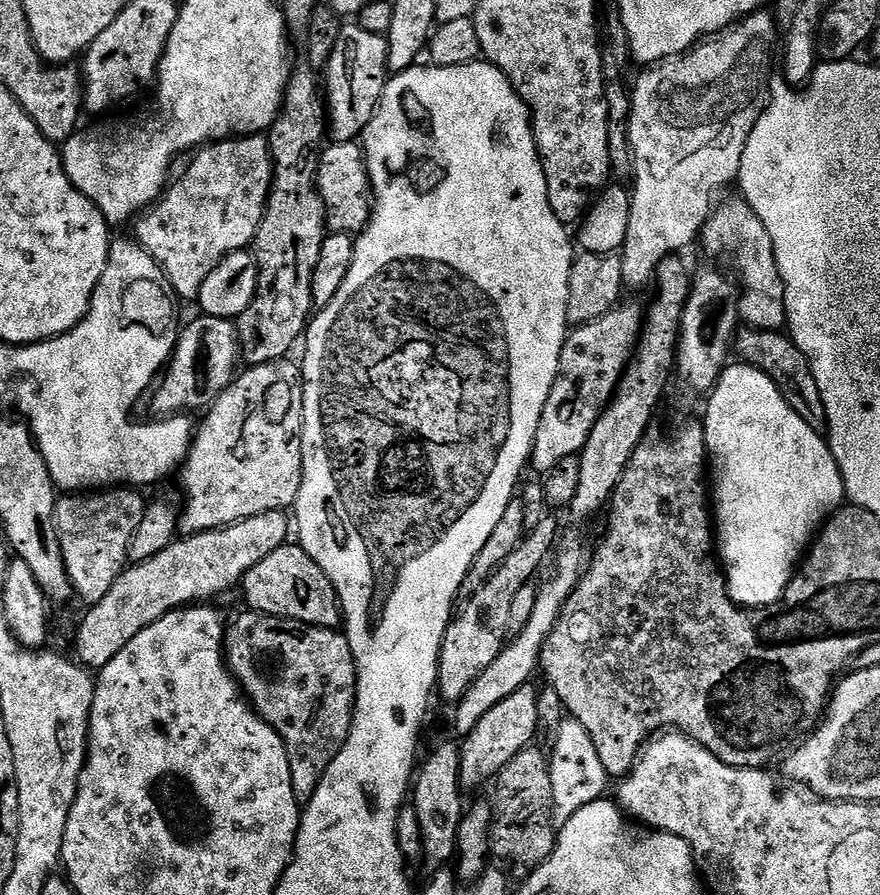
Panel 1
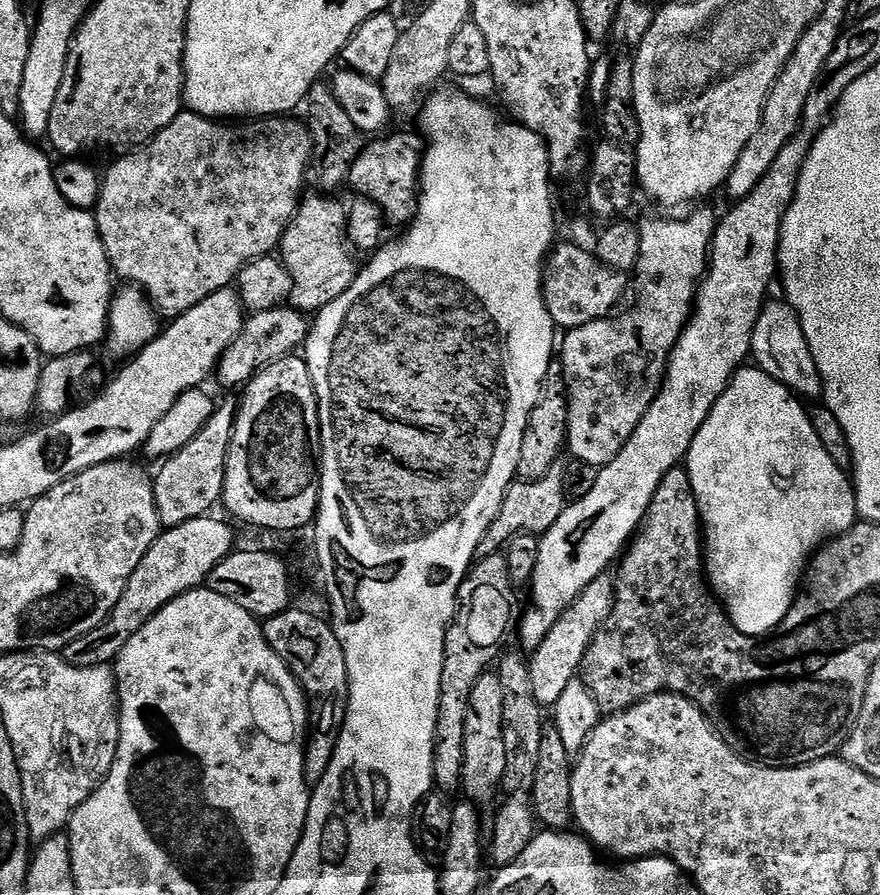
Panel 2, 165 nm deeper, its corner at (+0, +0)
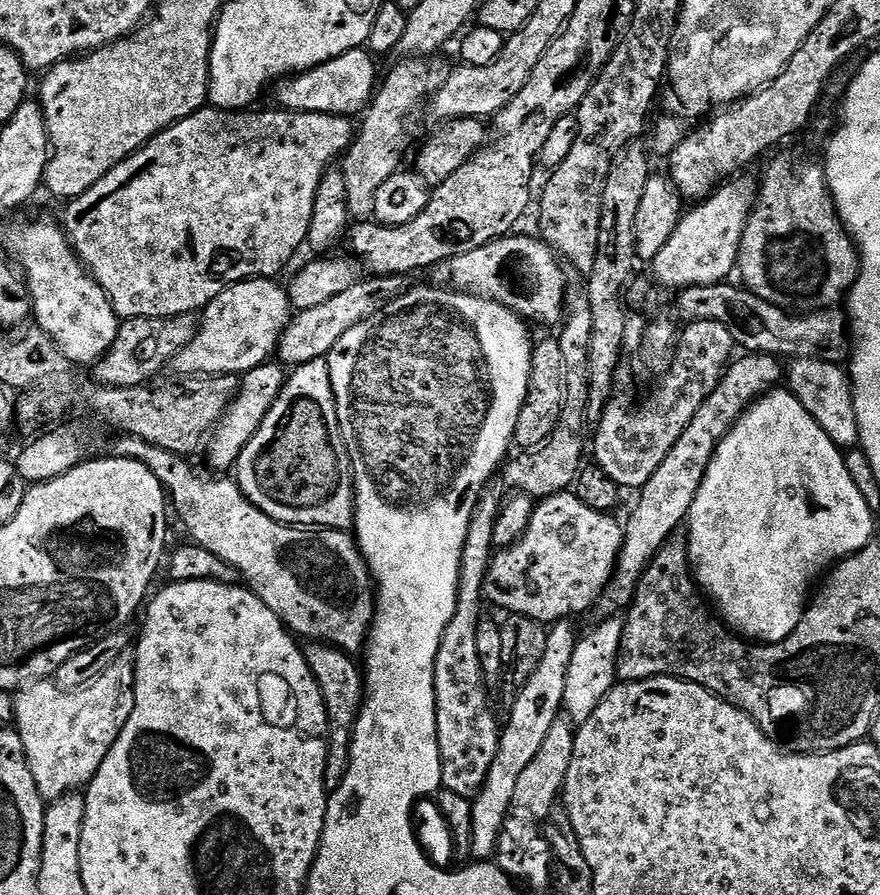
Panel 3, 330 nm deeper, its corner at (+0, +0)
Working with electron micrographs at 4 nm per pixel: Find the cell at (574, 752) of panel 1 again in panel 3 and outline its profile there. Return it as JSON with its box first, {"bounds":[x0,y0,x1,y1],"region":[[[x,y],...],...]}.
{"bounds":[563,620,624,725],"region":[[[604,620],[596,624],[588,633],[581,635],[576,642],[574,658],[570,658],[570,670],[566,670],[566,694],[564,695],[563,711],[570,717],[573,725],[585,724],[598,710],[602,698],[611,688],[616,687],[618,677],[616,663],[618,650],[624,633],[624,620]]]}

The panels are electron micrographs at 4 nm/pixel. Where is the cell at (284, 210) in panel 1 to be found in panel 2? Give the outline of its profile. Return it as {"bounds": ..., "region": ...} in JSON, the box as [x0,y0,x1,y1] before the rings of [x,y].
{"bounds":[278,195,358,314],"region":[[[305,195],[301,199],[300,204],[296,207],[294,218],[288,223],[282,234],[278,249],[280,263],[292,276],[291,307],[305,314],[315,314],[320,309],[330,306],[330,302],[334,302],[334,298],[342,298],[342,294],[346,294],[346,290],[350,290],[358,271],[358,263],[356,264],[355,260],[357,257],[348,242],[347,207],[343,203],[340,205],[331,195],[315,195]]]}

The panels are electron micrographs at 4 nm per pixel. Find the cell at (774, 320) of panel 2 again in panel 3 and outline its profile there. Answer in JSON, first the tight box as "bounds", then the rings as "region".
{"bounds":[786,360,860,449],"region":[[[793,360],[786,368],[786,388],[794,394],[794,398],[798,398],[798,402],[802,402],[802,406],[806,406],[810,418],[814,418],[814,422],[826,430],[840,449],[855,449],[860,444],[852,377],[841,365],[821,360]]]}

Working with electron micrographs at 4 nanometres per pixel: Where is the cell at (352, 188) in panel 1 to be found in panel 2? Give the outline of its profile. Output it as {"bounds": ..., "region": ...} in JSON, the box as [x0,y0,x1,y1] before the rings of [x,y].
{"bounds":[348,132,425,225],"region":[[[396,132],[385,140],[376,140],[365,146],[358,154],[348,175],[348,184],[356,196],[373,200],[384,211],[389,225],[411,225],[420,205],[420,166],[425,141],[412,132]]]}

